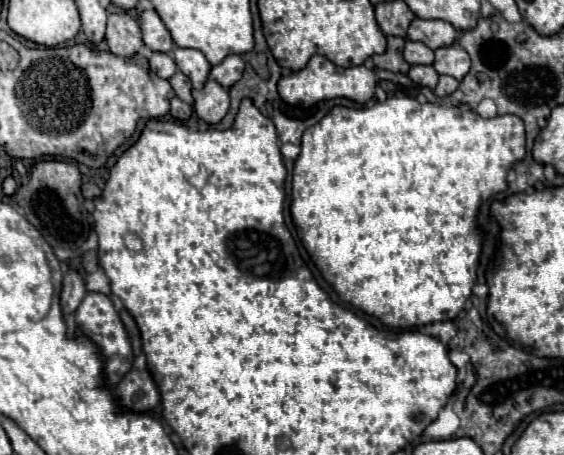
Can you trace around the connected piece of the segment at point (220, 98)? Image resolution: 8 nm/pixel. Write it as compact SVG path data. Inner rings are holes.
M208 80L202 90L194 90L194 110L198 118L208 124L218 124L230 106L228 90L224 90L218 82Z

